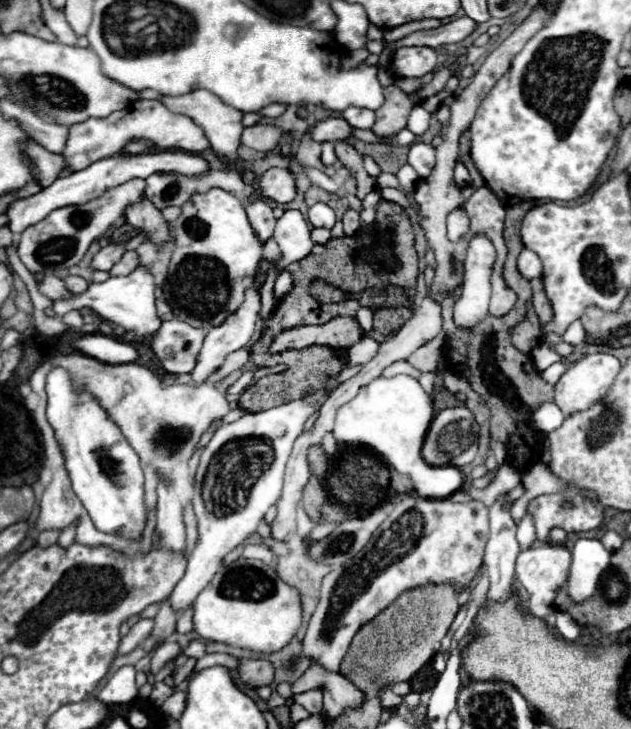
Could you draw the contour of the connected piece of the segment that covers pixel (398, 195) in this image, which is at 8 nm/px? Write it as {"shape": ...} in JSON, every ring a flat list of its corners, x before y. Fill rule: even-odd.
{"shape":[[381,188,379,192,381,192,381,196,383,196,385,200,389,200,389,202,395,202,395,204,399,204,399,206,403,206,403,208,409,208,409,206,411,206,409,200,403,196,403,192,397,190,397,188]]}

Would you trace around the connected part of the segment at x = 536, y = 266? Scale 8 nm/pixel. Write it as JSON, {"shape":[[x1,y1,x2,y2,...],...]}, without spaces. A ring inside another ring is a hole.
{"shape":[[523,248,523,252,519,254,519,260,517,260,517,270,525,280,539,278,541,276,541,260,537,258,537,254]]}

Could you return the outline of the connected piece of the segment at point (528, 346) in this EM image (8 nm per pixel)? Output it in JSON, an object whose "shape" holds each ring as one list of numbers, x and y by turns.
{"shape":[[525,320,513,328,513,346,517,346,517,350,521,350,523,354,529,354,535,346,541,344,541,336,541,326]]}

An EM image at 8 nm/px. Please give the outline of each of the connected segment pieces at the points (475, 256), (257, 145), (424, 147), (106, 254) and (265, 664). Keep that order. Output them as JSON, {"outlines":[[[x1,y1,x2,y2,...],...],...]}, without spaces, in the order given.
{"outlines":[[[485,236,471,238,467,262,465,262,465,282,463,294,455,302,455,324,461,330,475,328,485,316,491,296,489,274,495,262,495,248]],[[255,124,243,130,241,136,243,144,259,150,259,152,271,152,275,146,281,144,283,140,283,132,279,126,271,126,271,124]],[[413,144,409,150,409,164,417,170,421,178,429,176,435,166,435,148,431,144]],[[111,242,107,244,105,248,101,248,95,258,93,258,93,268,95,270,111,270,119,260,121,256,125,254,125,242]],[[241,660,239,676,247,686,269,686,271,662,269,660]]]}

